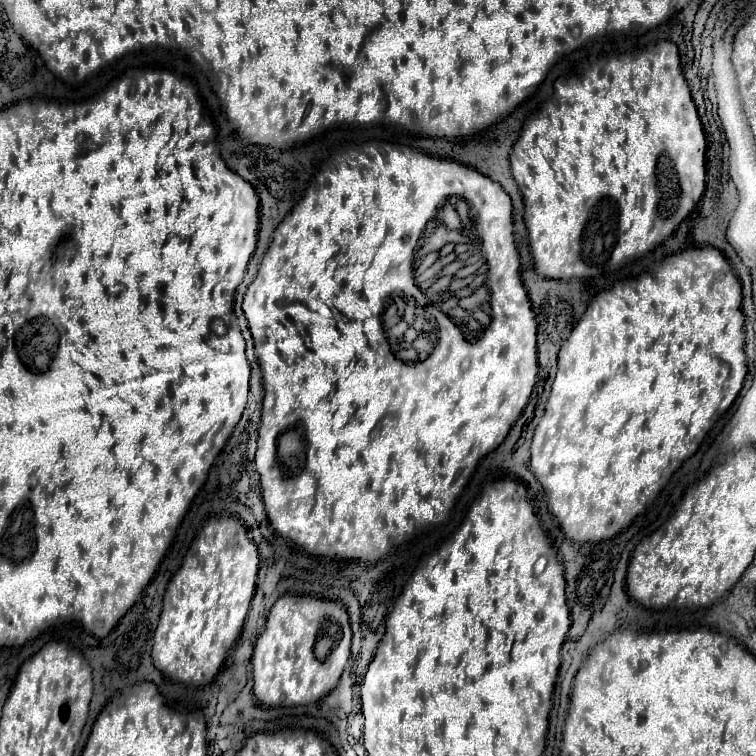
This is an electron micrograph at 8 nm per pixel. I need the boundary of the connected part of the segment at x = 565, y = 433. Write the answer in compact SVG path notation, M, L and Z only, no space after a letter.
M691 246L673 256L666 256L656 263L655 271L615 282L611 288L598 292L587 306L583 320L575 326L575 332L567 338L559 352L559 370L545 406L545 414L539 420L531 444L531 472L543 486L549 512L557 518L565 536L577 544L605 542L625 530L637 516L645 514L653 506L661 490L667 486L673 472L697 452L715 422L729 410L743 388L747 376L747 356L743 352L743 324L741 312L741 284L733 274L729 262L717 248Z

